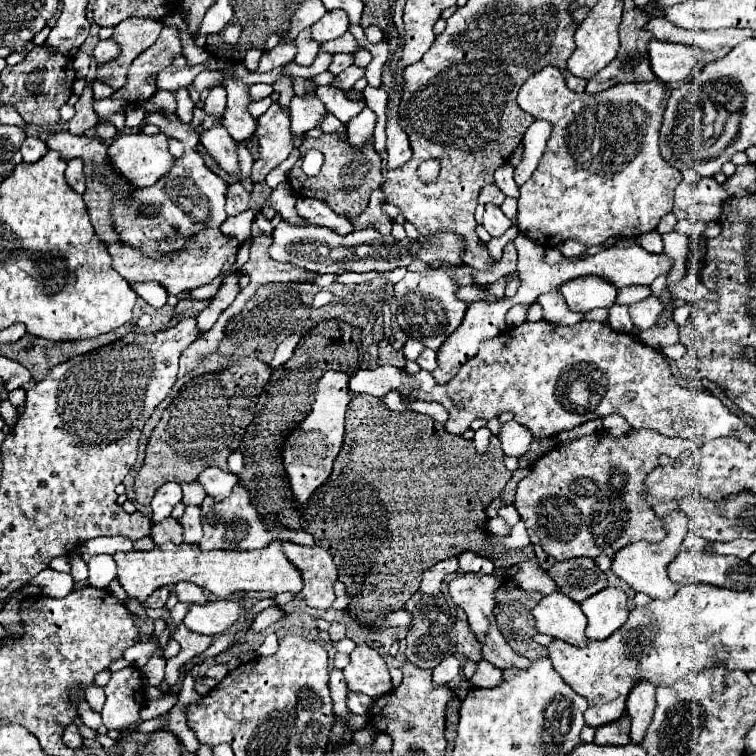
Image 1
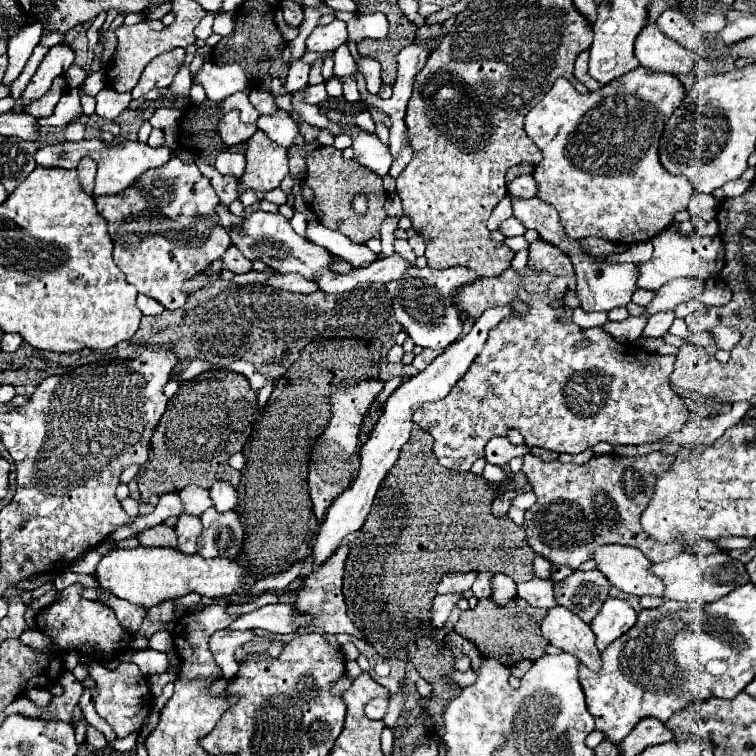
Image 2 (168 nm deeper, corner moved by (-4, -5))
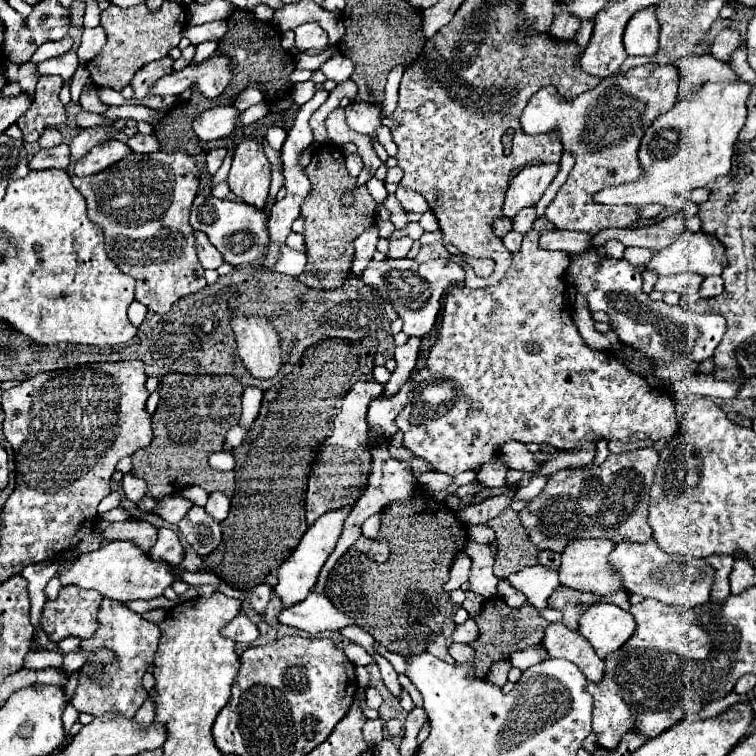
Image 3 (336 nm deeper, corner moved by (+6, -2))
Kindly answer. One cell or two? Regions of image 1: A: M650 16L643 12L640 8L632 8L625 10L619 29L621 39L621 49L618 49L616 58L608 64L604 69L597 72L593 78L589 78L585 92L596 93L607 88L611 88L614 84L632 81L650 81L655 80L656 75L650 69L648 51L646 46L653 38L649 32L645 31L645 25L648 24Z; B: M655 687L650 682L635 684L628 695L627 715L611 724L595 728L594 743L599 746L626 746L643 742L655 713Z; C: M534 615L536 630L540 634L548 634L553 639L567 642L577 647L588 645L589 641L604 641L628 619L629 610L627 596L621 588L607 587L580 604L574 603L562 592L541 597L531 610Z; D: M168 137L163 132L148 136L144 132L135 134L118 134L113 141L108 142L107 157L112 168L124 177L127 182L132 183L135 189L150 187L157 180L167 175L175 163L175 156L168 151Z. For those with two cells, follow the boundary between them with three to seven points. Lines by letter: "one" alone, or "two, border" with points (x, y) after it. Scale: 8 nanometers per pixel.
A: one
B: two, border (626, 715), (630, 720), (629, 739), (631, 742)
C: two, border (580, 604), (579, 608), (586, 618), (585, 636), (589, 640)
D: one

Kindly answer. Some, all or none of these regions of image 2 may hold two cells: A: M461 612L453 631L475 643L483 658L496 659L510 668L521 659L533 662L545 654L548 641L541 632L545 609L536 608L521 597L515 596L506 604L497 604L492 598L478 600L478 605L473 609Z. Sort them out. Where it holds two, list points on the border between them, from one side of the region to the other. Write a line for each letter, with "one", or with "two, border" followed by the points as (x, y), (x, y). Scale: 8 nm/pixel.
A: one

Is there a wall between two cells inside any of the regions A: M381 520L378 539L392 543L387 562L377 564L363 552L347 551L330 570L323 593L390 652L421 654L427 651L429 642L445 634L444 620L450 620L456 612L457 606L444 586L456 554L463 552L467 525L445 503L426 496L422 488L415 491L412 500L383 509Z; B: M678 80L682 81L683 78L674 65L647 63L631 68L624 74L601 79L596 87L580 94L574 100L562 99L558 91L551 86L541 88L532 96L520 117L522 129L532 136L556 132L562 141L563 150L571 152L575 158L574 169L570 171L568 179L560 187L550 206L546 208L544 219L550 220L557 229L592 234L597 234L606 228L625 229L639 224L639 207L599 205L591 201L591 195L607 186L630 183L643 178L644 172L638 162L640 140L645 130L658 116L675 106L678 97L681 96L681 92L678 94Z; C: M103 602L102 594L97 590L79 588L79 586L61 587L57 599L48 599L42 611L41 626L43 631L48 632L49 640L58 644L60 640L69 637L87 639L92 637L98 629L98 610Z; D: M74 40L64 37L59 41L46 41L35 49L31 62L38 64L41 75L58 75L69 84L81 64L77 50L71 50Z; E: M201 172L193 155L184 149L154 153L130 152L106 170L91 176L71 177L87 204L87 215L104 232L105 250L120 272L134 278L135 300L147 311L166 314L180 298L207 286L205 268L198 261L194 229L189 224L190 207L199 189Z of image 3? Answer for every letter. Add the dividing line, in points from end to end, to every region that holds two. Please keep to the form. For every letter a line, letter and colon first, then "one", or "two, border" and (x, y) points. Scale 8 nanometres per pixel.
A: one
B: one
C: one
D: two, border (70, 50), (54, 57), (38, 64)
E: one

